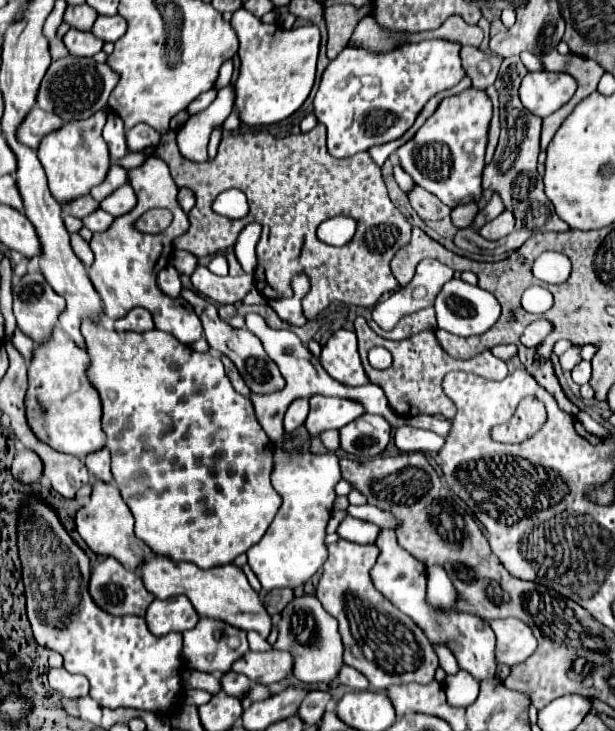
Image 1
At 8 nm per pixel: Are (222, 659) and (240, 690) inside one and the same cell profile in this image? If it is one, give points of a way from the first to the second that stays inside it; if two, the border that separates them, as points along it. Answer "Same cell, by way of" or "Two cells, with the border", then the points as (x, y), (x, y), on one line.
Two cells, with the border (220, 678), (222, 676), (225, 676), (226, 674), (229, 674), (229, 671), (232, 670)

